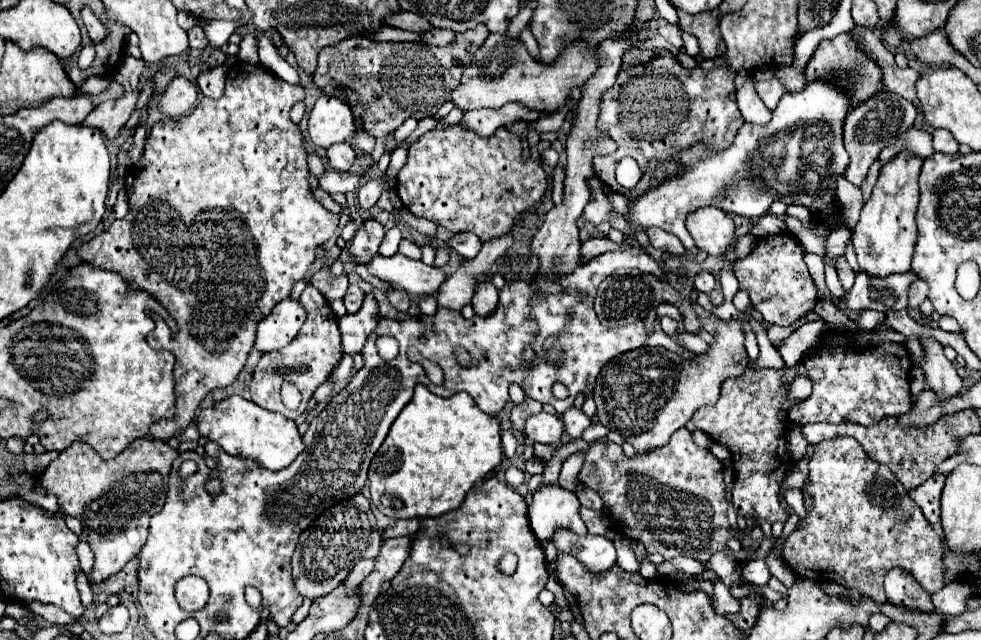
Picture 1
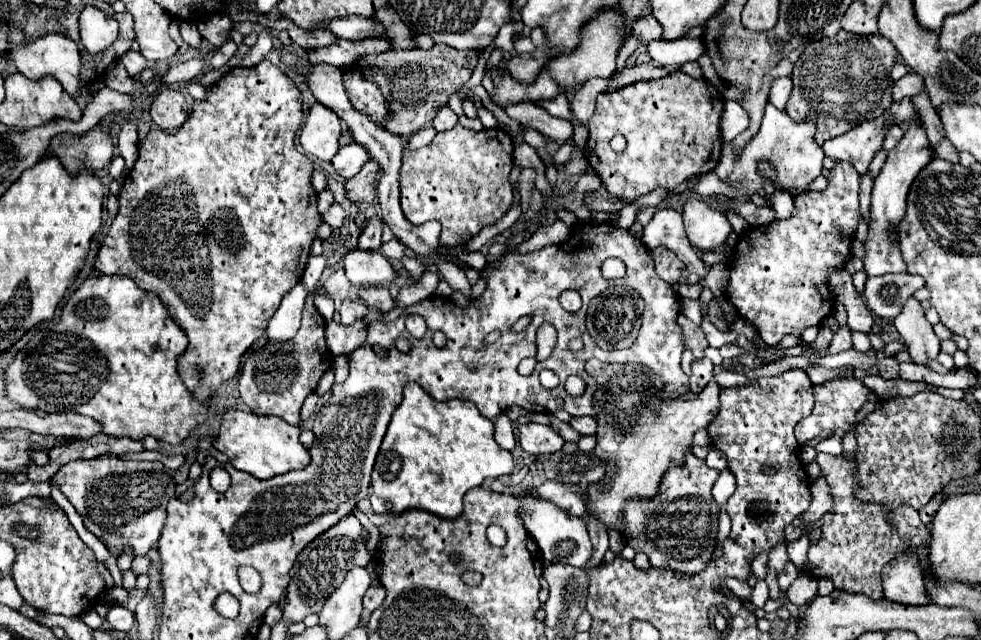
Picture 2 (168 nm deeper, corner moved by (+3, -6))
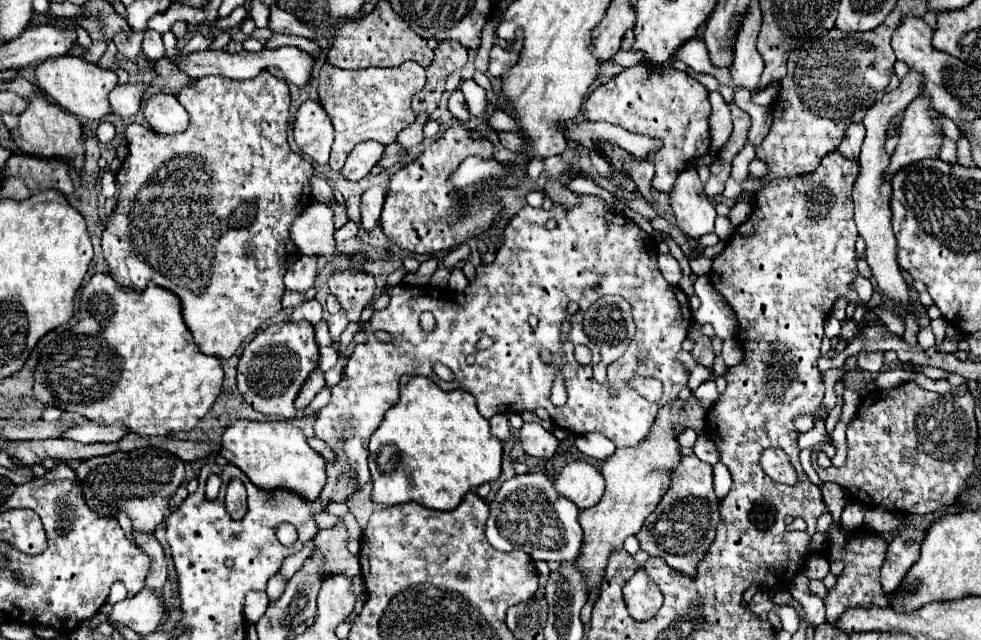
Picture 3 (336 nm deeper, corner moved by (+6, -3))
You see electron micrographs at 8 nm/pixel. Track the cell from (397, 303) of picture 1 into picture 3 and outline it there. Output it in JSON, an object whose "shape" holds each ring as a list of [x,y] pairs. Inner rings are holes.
{"shape":[[[356,269],[332,273],[328,279],[328,287],[330,293],[340,301],[342,309],[346,309],[346,317],[350,321],[358,321],[362,309],[372,303],[376,291],[374,277]]]}

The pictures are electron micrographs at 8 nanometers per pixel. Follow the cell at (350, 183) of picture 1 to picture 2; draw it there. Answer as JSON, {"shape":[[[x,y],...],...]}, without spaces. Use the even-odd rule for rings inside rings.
{"shape":[[[369,160],[363,170],[345,182],[345,192],[351,202],[373,202],[375,198],[375,178],[379,174],[379,164]]]}

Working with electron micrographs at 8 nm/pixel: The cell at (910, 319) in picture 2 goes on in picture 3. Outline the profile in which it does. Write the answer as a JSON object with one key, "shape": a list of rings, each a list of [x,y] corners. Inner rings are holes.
{"shape":[[[910,71],[902,81],[900,87],[892,93],[886,93],[876,105],[870,107],[870,111],[864,117],[864,127],[866,127],[866,139],[858,157],[860,163],[860,173],[858,179],[854,183],[852,189],[852,197],[854,197],[854,219],[856,219],[856,227],[858,233],[864,237],[866,241],[866,261],[872,269],[872,275],[878,283],[878,289],[888,297],[894,299],[906,313],[916,317],[916,323],[920,325],[920,329],[930,325],[930,317],[926,315],[924,309],[918,309],[912,301],[912,291],[908,287],[908,283],[904,281],[898,261],[896,261],[896,237],[892,231],[892,209],[890,209],[890,199],[892,199],[892,185],[890,179],[886,177],[886,167],[890,163],[890,155],[884,151],[884,141],[886,141],[886,129],[888,125],[894,121],[896,115],[900,115],[912,99],[918,97],[918,89],[922,87],[922,77],[914,71]]]}

